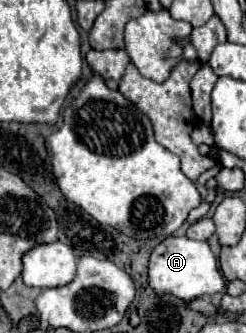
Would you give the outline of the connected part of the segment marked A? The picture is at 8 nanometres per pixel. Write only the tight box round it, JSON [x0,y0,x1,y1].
[149,236,225,302]

